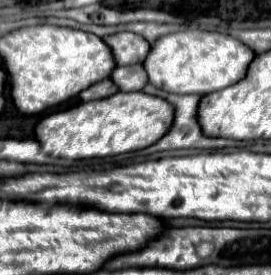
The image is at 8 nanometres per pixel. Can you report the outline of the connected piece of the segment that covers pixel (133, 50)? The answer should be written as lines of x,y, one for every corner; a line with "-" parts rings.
119,32
113,36
105,36
103,40
113,50
117,66
129,66
129,64
145,62
145,58
151,50
151,44
133,32

